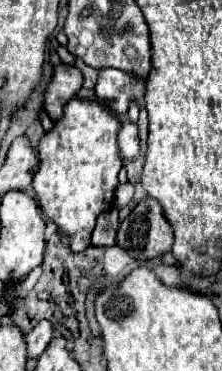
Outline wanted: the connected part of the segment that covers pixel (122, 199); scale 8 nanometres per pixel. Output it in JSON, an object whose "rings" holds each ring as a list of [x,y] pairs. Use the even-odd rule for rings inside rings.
{"rings":[[[125,183],[125,185],[119,185],[117,187],[117,197],[115,197],[115,205],[117,205],[117,209],[123,209],[129,201],[133,199],[133,187],[129,185],[129,183]]]}

